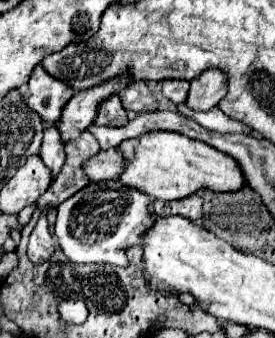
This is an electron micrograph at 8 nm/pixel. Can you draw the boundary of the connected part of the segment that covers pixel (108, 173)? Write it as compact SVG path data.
M118 149L100 151L96 157L90 157L88 161L84 161L84 173L88 173L88 179L92 183L118 179L122 169L124 169L124 161Z

